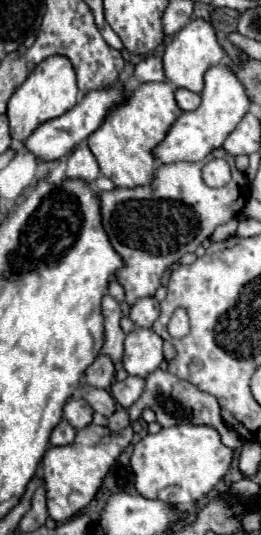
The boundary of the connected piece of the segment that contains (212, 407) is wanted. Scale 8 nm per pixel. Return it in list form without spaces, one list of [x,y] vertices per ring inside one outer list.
[[[156,370],[156,372],[152,372],[146,378],[146,390],[144,390],[142,398],[128,410],[130,412],[130,420],[136,420],[142,414],[142,410],[148,408],[148,406],[156,412],[156,420],[162,426],[174,426],[174,424],[208,424],[208,426],[214,426],[220,432],[220,436],[222,436],[222,440],[224,440],[226,446],[230,446],[234,450],[238,450],[242,446],[240,436],[222,420],[216,398],[212,394],[208,394],[208,392],[198,390],[194,384],[172,376],[170,372]]]

